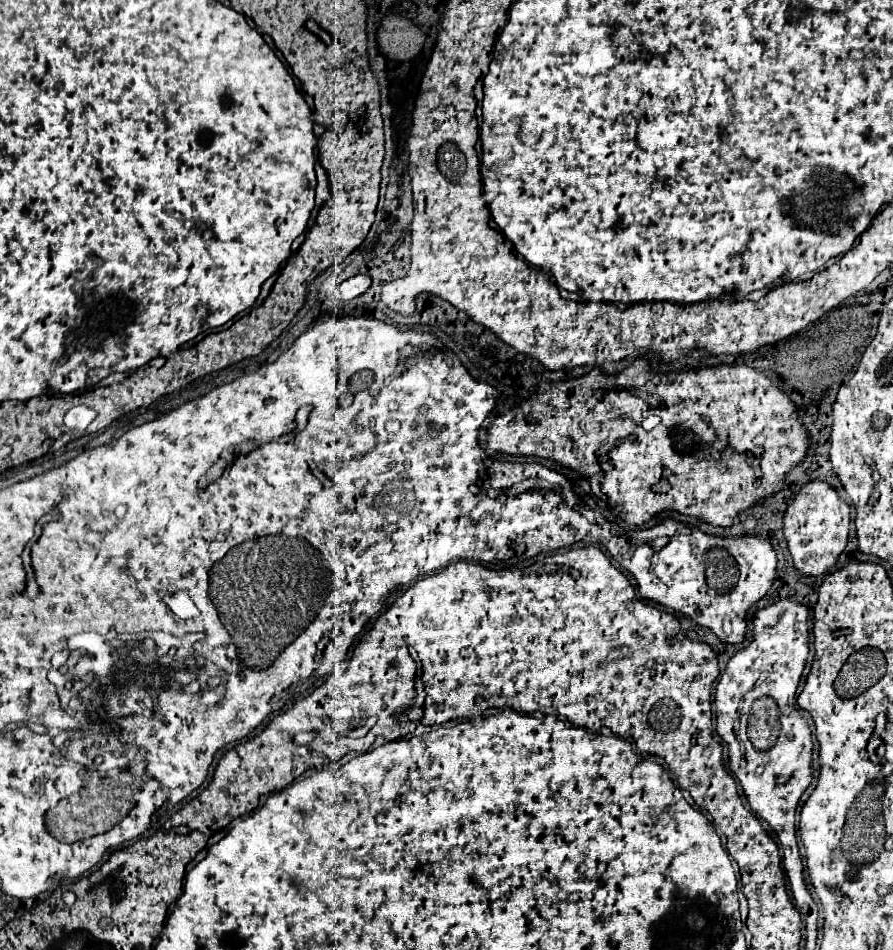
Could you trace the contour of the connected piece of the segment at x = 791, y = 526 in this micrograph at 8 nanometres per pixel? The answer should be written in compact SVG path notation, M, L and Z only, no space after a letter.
M813 480L807 486L803 486L801 492L791 502L791 506L787 508L783 518L785 524L783 532L795 568L803 576L829 574L847 544L849 522L851 522L849 504L841 500L839 494L829 484L821 480Z

